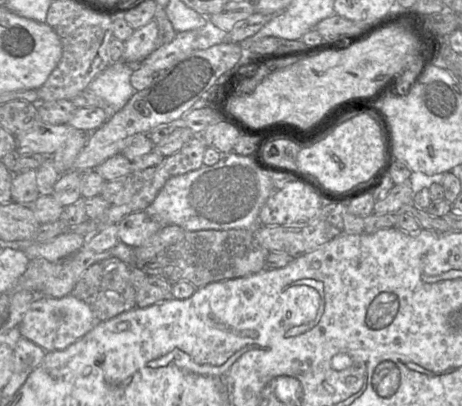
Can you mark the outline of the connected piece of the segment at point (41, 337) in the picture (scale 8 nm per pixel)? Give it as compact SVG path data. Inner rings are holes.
M69 294L62 298L50 296L36 298L17 328L23 338L37 344L45 352L52 352L66 349L91 331L99 322L85 302Z

